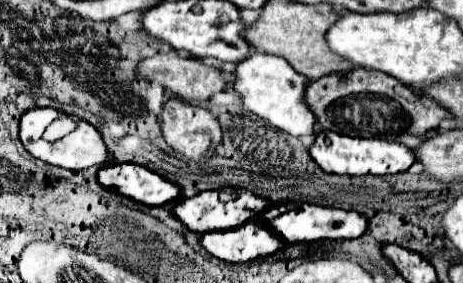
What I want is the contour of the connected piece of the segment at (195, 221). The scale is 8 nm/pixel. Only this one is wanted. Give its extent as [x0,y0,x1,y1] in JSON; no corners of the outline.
[173,187,271,233]

